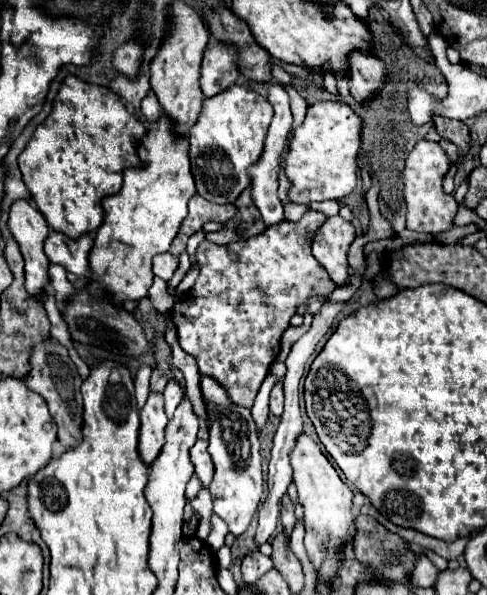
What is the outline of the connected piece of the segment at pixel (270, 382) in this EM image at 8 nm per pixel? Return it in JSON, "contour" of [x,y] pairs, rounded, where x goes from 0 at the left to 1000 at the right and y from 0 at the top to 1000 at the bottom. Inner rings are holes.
{"contour":[[[552,627],[548,637],[540,640],[532,661],[528,661],[524,681],[520,681],[520,687],[515,687],[520,708],[524,708],[528,721],[540,721],[540,718],[548,714],[548,708],[552,708],[552,661],[556,661],[556,654],[561,654],[565,644],[569,644],[569,634],[565,634],[561,627]]]}

